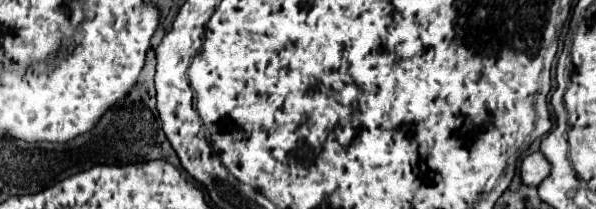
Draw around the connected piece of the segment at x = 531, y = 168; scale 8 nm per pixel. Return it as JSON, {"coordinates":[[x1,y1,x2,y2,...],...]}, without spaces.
{"coordinates":[[541,152,529,154,521,164,521,178,525,184,537,186,545,180,545,176,549,176,549,172,551,172,551,164,549,160,545,160,545,156,541,156]]}

